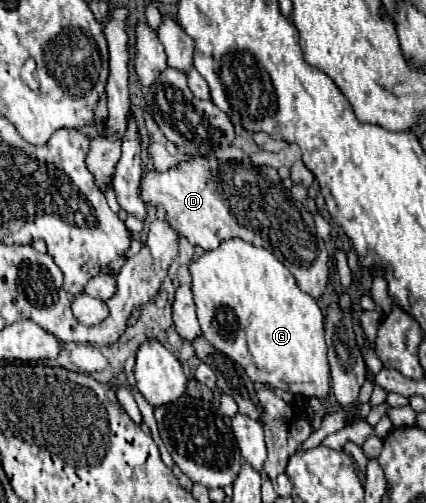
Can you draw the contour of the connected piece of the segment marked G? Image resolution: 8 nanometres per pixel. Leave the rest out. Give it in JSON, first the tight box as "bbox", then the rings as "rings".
{"bbox":[192,237,330,397],"rings":[[[232,237],[220,243],[218,249],[204,251],[192,259],[192,295],[202,327],[202,337],[218,351],[234,359],[254,383],[268,383],[272,387],[288,385],[286,391],[306,397],[326,397],[330,391],[330,371],[326,361],[324,341],[324,317],[318,303],[302,293],[294,275],[264,247],[256,247],[240,237]]]}

